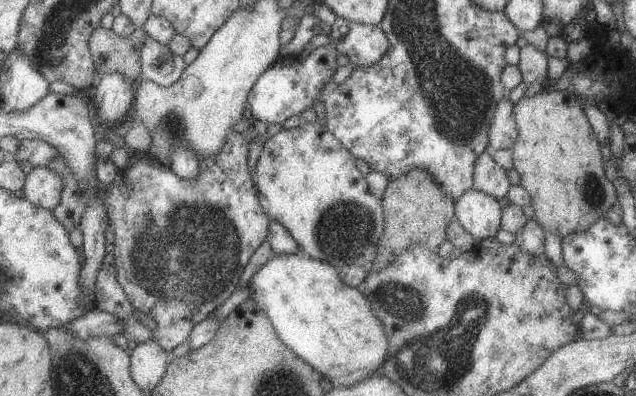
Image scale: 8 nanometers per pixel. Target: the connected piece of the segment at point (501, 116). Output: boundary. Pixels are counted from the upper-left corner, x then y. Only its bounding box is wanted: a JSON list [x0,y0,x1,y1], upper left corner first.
[489,93,518,150]

